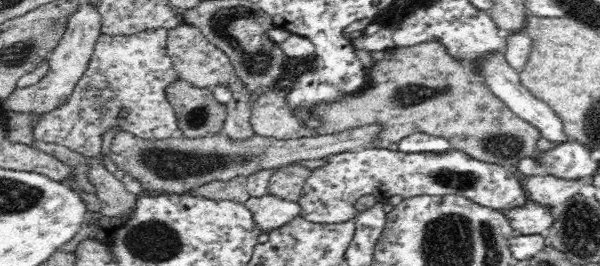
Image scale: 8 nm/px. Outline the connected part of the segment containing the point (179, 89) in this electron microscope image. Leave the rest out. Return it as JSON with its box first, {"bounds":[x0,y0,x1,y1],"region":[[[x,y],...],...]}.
{"bounds":[165,79,227,139],"region":[[[177,79],[165,89],[165,94],[174,107],[183,137],[197,139],[223,129],[227,111],[215,100],[211,89],[198,88]]]}

